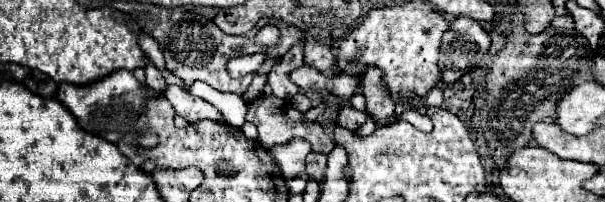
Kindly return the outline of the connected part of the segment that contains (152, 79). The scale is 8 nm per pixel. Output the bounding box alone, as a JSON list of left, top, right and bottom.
[145,62,167,96]

